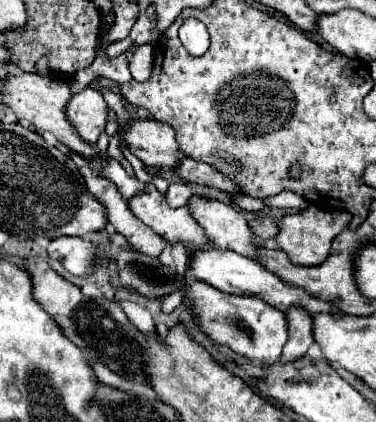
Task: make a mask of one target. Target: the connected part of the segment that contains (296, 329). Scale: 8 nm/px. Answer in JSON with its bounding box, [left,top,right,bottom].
[280,310,314,364]

